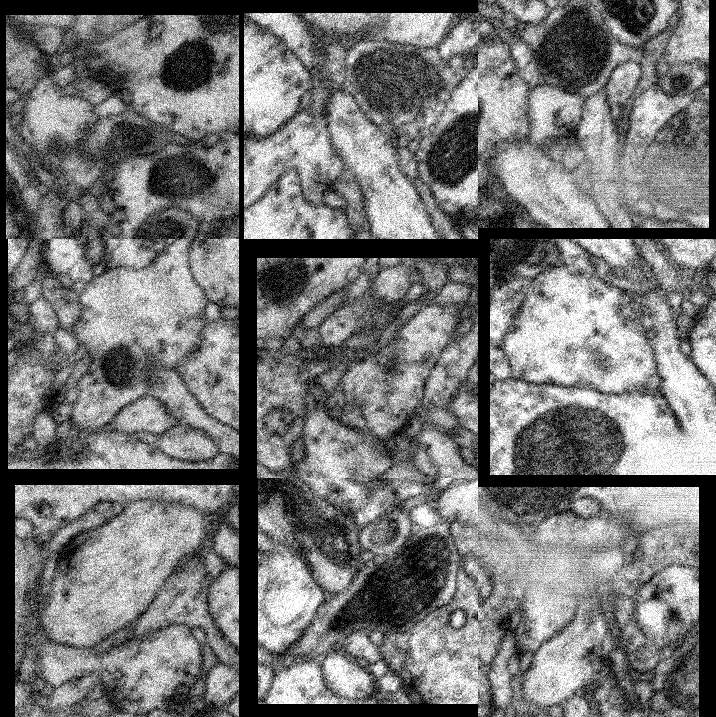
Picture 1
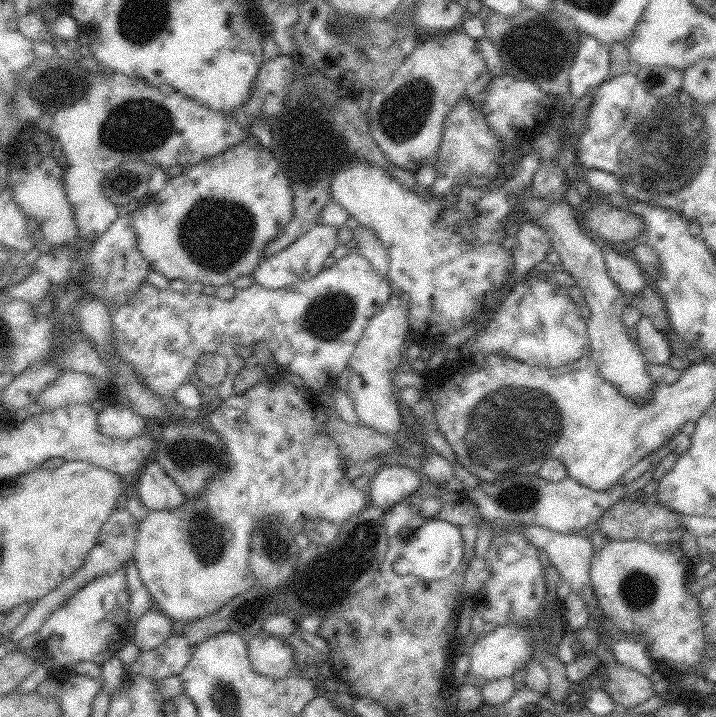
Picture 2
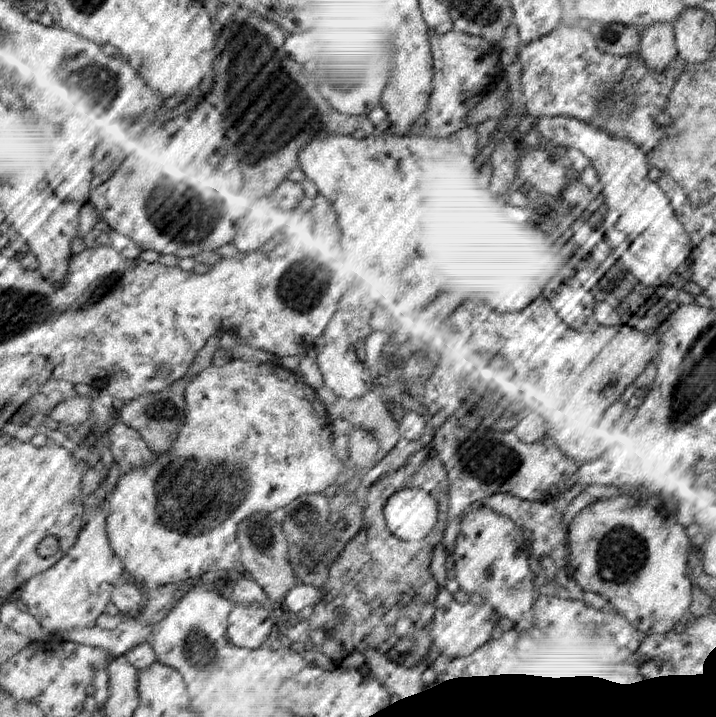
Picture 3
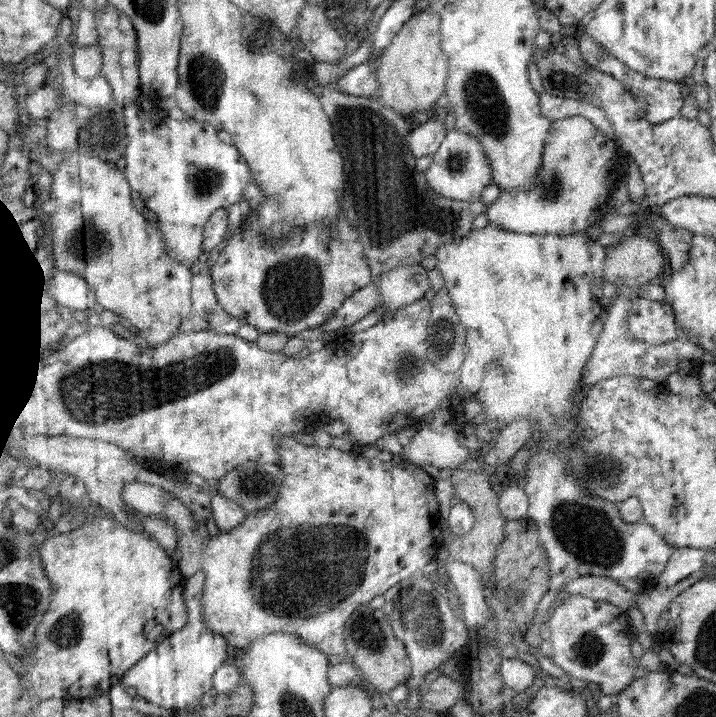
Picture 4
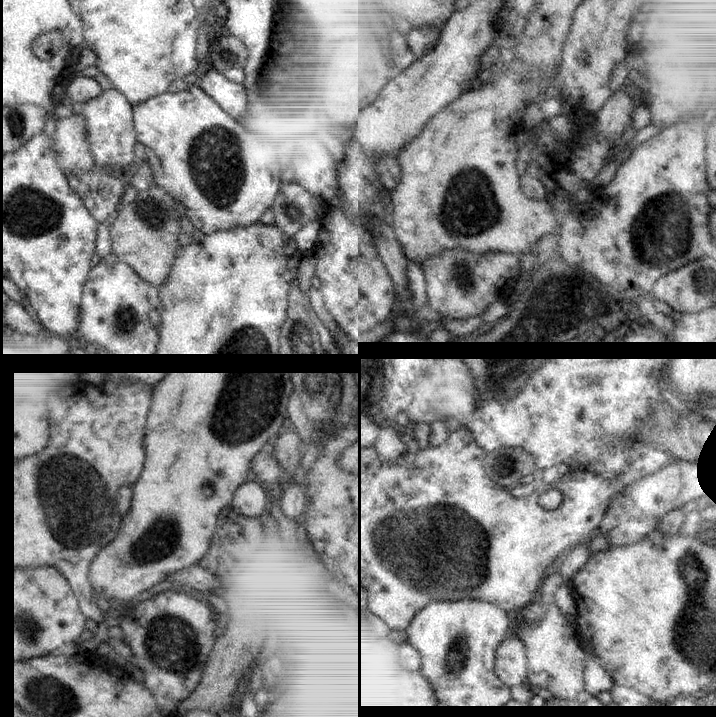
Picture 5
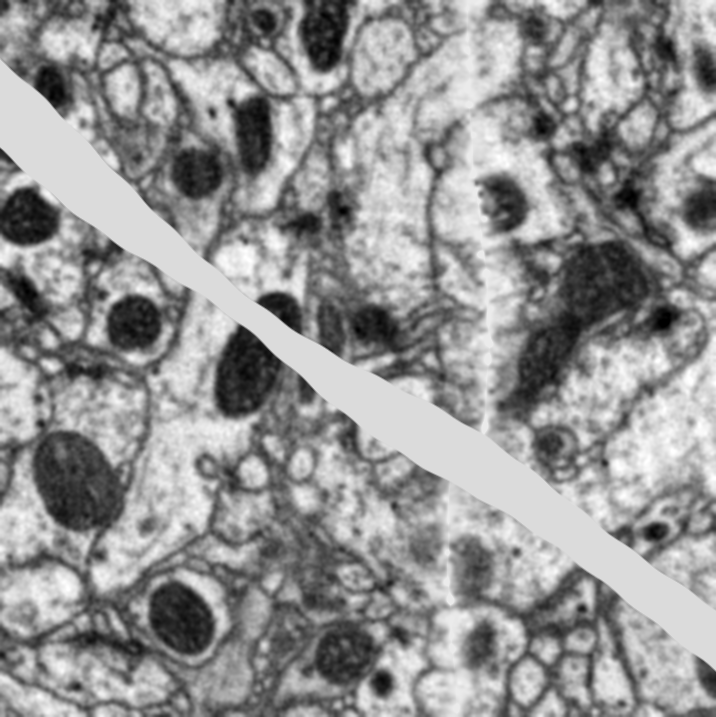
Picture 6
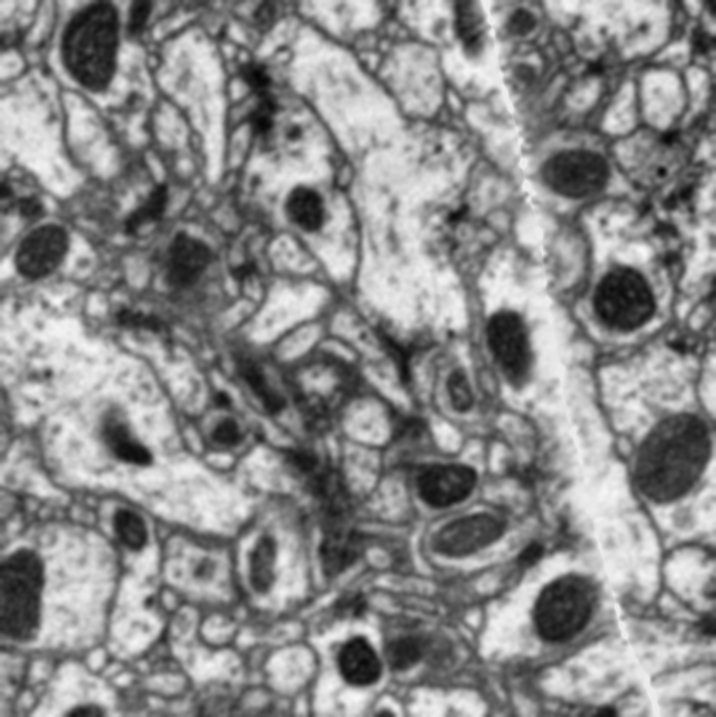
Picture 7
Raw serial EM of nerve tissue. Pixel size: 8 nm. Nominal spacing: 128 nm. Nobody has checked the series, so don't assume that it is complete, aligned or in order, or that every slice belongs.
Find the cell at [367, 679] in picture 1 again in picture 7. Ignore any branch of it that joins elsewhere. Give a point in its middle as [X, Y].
[293, 669]

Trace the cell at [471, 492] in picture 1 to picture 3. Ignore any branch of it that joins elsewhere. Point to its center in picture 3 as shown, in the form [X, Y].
[364, 450]

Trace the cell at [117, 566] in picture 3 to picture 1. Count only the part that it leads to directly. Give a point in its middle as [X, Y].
[147, 674]

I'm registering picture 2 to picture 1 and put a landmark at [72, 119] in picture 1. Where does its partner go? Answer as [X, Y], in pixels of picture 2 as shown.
[31, 62]

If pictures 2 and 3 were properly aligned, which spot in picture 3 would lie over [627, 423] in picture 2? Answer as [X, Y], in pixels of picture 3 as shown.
[587, 373]

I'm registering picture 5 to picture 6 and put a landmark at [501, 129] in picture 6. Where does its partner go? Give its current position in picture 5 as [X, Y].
[471, 135]

